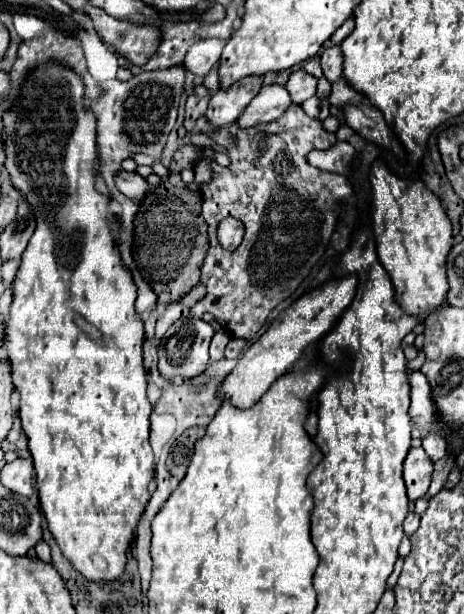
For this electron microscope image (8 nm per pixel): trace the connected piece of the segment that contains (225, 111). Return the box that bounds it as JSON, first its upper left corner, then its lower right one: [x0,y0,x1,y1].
[204,76,264,128]

